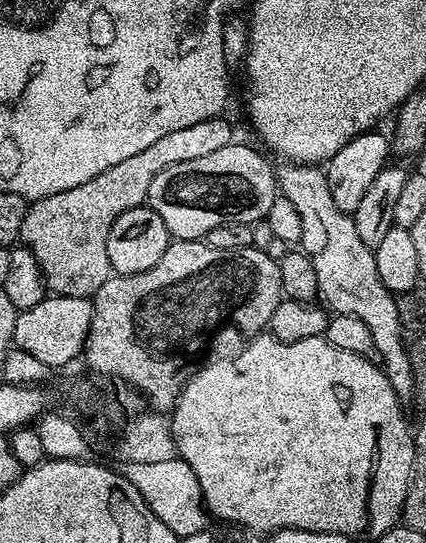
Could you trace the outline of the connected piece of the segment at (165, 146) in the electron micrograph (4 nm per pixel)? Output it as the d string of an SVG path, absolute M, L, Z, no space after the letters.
M223 116L205 118L205 122L196 122L194 126L185 126L181 130L172 130L171 133L164 134L163 137L157 138L157 142L150 144L146 150L135 152L133 158L119 160L117 166L109 166L101 174L88 176L85 182L72 184L69 190L61 190L61 194L49 194L45 198L34 201L28 207L25 218L21 222L19 240L22 247L28 248L33 254L33 258L37 258L37 266L41 266L41 274L46 287L58 296L94 297L95 292L113 274L107 249L109 230L113 226L113 222L117 218L121 218L121 214L125 210L142 208L147 204L149 186L153 182L153 178L157 178L157 174L161 174L161 170L165 170L169 166L177 166L177 162L193 162L193 158L214 154L216 150L221 150L232 142L231 124L227 118Z

